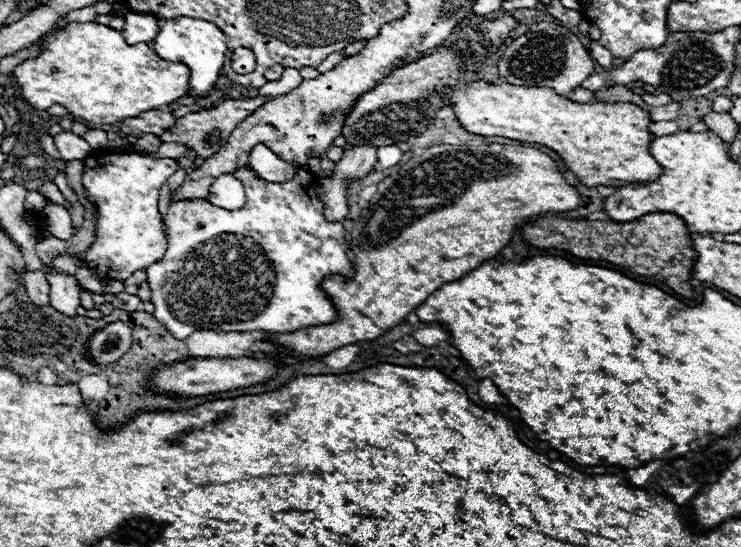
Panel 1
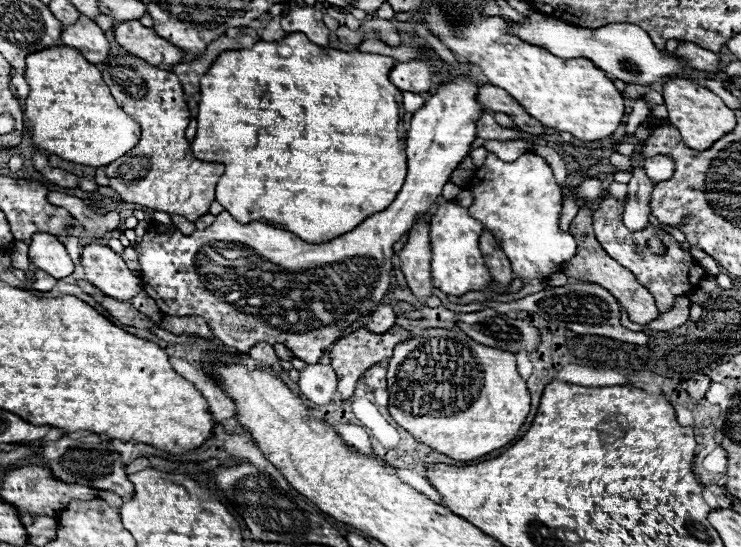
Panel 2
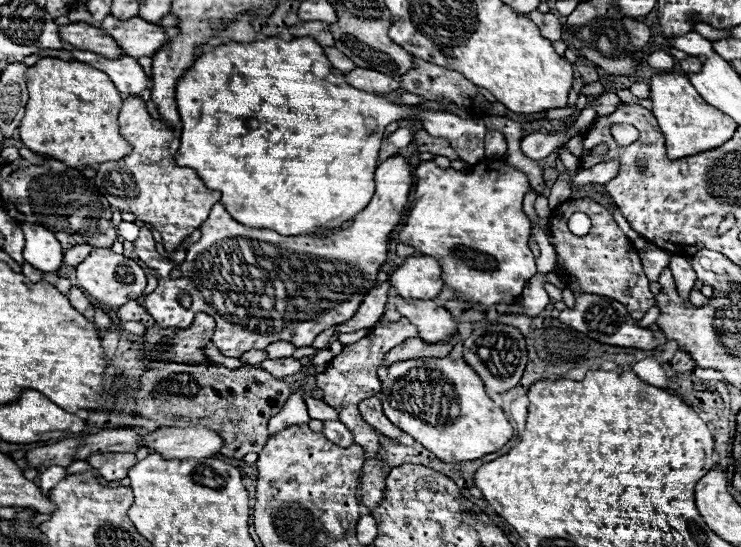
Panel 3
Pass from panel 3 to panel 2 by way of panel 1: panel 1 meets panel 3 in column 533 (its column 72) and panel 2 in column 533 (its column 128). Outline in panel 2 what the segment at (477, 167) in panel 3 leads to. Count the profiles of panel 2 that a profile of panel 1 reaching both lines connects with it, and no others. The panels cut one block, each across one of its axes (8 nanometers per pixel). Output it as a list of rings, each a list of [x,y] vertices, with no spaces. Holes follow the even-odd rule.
[[[526,152],[514,162],[502,162],[494,154],[488,154],[468,190],[474,194],[474,204],[468,208],[470,214],[498,236],[516,276],[548,278],[574,258],[576,240],[568,230],[560,230],[562,188],[544,158]]]

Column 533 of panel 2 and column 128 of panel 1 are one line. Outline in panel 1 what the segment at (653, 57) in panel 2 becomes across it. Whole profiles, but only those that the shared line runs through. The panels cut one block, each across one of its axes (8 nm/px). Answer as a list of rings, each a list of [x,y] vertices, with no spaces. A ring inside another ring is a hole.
[[[130,12],[126,14],[126,24],[124,24],[124,40],[128,44],[138,44],[138,42],[152,42],[156,34],[160,32],[158,20],[150,14],[136,14]]]

